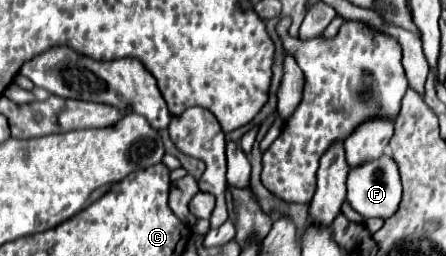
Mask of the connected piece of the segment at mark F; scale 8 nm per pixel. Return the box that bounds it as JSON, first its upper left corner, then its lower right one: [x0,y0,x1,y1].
[346,155,400,221]

